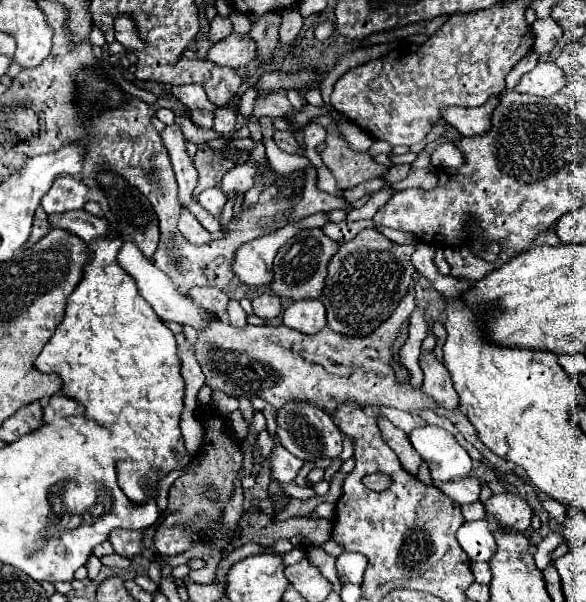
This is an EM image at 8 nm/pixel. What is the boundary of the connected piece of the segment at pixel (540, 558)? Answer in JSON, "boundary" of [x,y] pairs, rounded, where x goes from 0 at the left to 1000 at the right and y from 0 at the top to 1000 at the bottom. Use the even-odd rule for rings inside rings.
{"boundary":[[[937,885],[933,892],[927,892],[923,899],[920,899],[920,905],[916,905],[916,915],[913,915],[913,939],[927,949],[927,945],[933,945],[933,939],[940,939],[944,935],[944,925],[940,925],[940,919],[944,919],[944,912],[957,902],[957,895],[961,895],[961,889],[957,885]]]}

